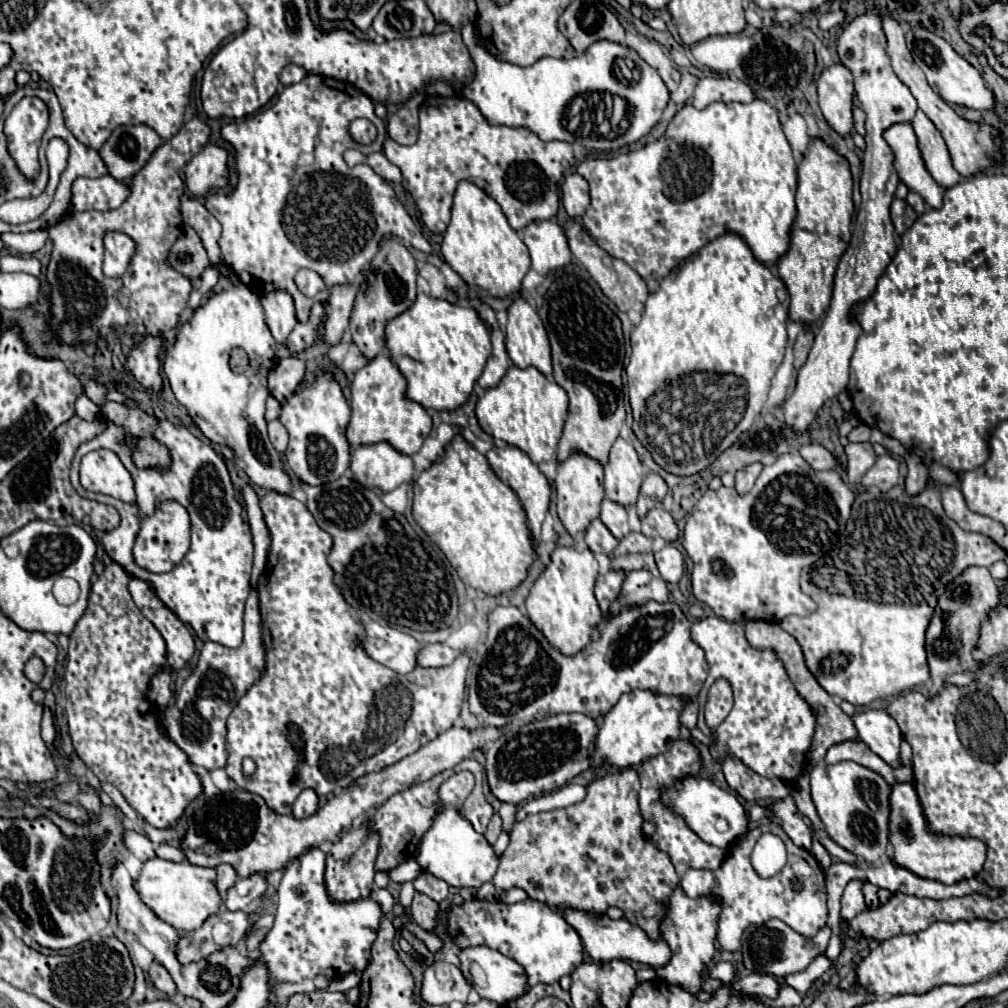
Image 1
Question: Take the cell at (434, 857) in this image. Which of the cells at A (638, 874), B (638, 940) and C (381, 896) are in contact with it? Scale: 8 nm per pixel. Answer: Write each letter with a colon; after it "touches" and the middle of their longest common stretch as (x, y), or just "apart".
A: touches (496, 869)
B: apart
C: apart

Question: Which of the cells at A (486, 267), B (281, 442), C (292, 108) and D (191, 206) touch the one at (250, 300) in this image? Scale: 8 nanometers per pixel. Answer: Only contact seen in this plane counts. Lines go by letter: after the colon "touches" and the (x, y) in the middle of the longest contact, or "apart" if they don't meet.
A: apart
B: touches (271, 442)
C: touches (244, 284)
D: apart

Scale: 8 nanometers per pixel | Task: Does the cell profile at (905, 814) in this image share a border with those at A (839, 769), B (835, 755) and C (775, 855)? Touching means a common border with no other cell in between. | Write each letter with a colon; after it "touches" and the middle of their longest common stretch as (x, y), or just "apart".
A: touches (888, 815)
B: touches (900, 781)
C: apart

